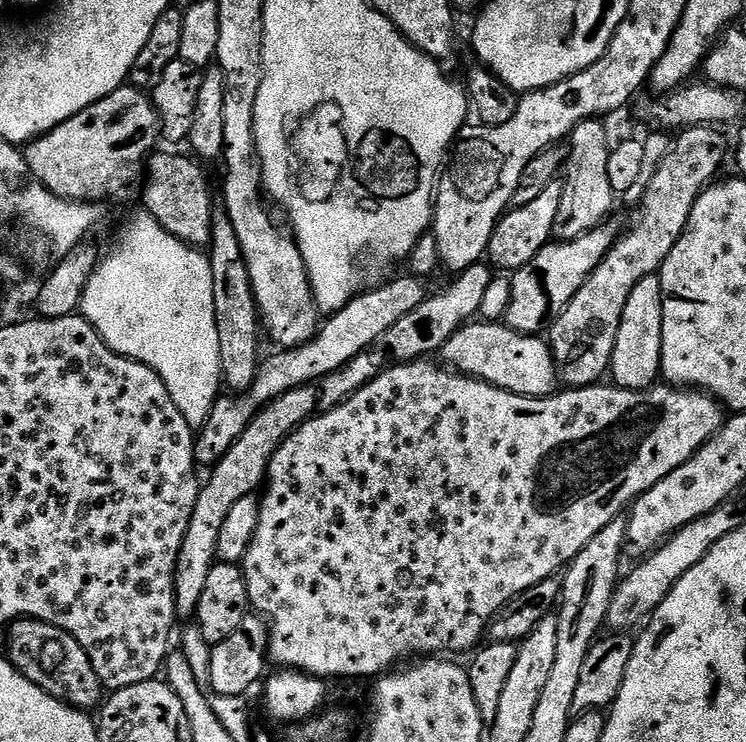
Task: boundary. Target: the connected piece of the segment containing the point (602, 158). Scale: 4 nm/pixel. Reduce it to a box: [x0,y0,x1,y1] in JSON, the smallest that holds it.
[553,118,614,241]

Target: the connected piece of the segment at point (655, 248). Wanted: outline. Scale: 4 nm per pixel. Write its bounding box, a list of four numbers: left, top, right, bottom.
[546,126,730,388]

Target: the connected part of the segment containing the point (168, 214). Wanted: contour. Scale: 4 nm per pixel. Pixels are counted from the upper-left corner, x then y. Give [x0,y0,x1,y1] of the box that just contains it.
[142,151,214,246]

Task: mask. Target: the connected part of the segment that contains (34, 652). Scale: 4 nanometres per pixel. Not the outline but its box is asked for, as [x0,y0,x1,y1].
[7,620,102,710]

